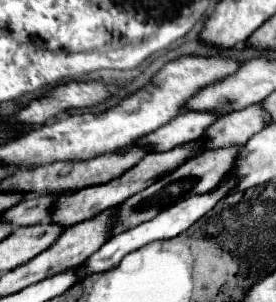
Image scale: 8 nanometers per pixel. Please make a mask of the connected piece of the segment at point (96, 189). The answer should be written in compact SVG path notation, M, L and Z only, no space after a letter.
M199 137L197 141L189 141L189 143L183 143L179 147L173 147L169 151L163 151L163 153L149 153L145 159L141 159L141 163L137 163L135 167L131 167L129 171L125 171L121 177L109 181L109 183L101 183L101 185L93 185L93 187L85 187L85 189L79 189L77 193L73 195L67 195L65 199L59 199L55 203L55 215L51 217L53 223L61 223L63 227L71 227L79 221L85 221L85 219L91 219L93 215L97 215L99 211L105 211L109 207L115 207L117 203L123 203L125 199L133 197L135 193L147 189L149 185L153 185L157 179L161 179L163 175L175 171L177 167L181 167L185 161L197 157L199 153L205 151L205 145L207 145L207 139L205 137Z

